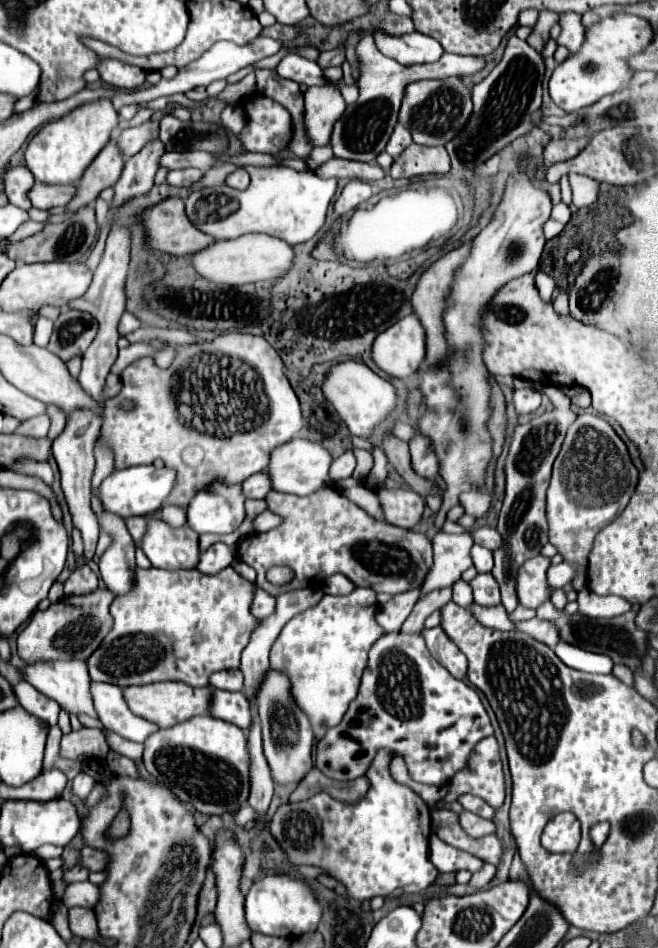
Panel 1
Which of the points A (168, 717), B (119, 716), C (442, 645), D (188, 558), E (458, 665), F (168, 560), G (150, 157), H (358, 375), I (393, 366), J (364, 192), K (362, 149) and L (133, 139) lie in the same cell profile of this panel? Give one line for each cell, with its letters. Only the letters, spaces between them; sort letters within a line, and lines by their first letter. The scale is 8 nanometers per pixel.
A
B
C E
D F
G
H
I
J
K
L

